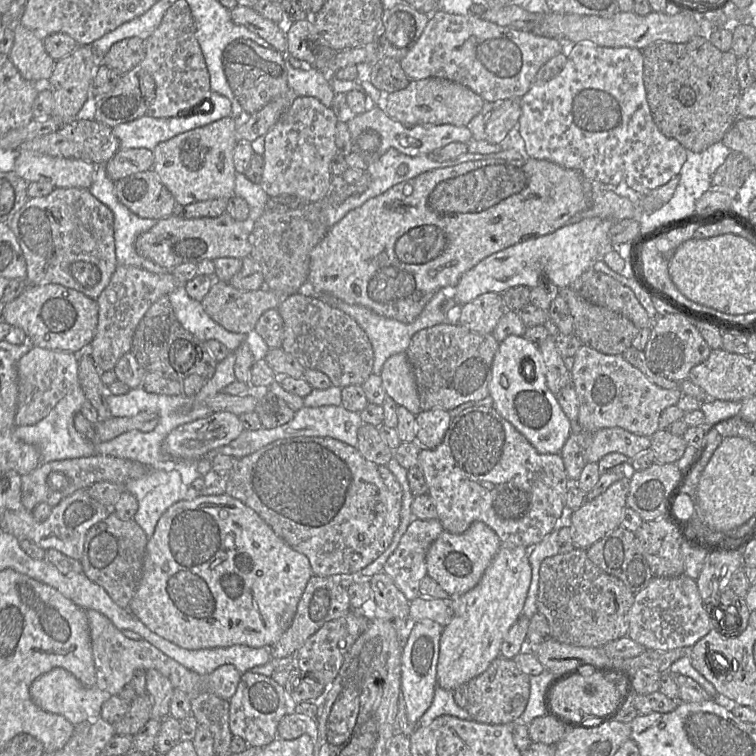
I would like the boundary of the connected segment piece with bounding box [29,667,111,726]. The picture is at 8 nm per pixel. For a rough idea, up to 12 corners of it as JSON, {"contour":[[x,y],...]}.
{"contour":[[56,667],[29,688],[42,710],[74,726],[100,718],[111,694]]}

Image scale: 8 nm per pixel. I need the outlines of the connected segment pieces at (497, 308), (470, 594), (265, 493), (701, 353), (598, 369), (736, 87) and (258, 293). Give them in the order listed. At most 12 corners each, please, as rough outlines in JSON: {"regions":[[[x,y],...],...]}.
{"regions":[[[501,294],[464,304],[458,325],[491,334],[507,311]],[[501,547],[453,599],[437,686],[454,691],[500,655],[530,582],[526,548]],[[329,437],[239,458],[226,494],[313,575],[390,545],[402,490]],[[658,316],[643,351],[654,373],[680,383],[711,348],[694,322]],[[582,345],[570,372],[585,432],[650,437],[679,388]],[[698,34],[642,50],[652,118],[688,152],[738,118],[738,57]],[[215,280],[201,304],[229,332],[248,334],[282,295]]]}

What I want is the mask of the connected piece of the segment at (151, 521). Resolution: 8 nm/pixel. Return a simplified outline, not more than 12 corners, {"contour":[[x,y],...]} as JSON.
{"contour":[[150,469],[125,490],[134,520],[150,538],[162,514],[187,498],[175,469]]}

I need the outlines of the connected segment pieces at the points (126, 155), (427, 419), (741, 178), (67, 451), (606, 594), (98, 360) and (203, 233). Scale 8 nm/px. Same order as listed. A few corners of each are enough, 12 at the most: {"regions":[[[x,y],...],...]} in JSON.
{"regions":[[[120,149],[104,165],[119,180],[152,170],[153,152]],[[448,411],[415,415],[416,442],[436,448],[450,423]],[[730,153],[715,171],[711,188],[739,190],[754,169]],[[76,386],[19,440],[38,449],[41,464],[96,455],[74,426],[86,400]],[[586,551],[544,559],[536,605],[552,638],[625,637],[632,593]],[[117,266],[96,299],[95,337],[86,349],[100,371],[131,351],[135,330],[160,297],[181,284]],[[170,216],[135,249],[167,270],[252,251],[250,224]]]}

